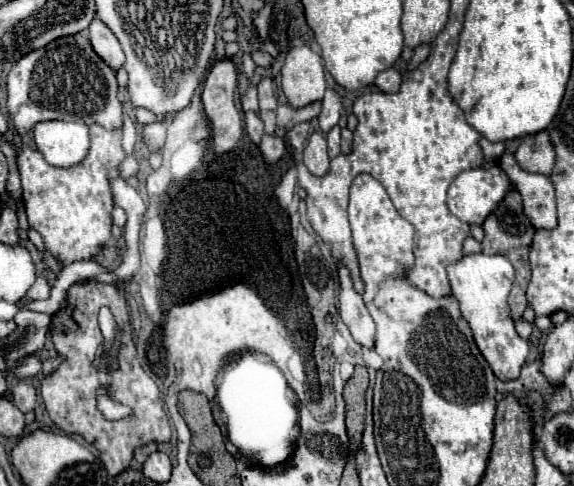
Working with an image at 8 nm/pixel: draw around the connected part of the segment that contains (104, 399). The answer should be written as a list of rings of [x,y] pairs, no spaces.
[[[108,384],[100,386],[96,390],[96,400],[98,400],[98,410],[100,414],[106,418],[106,420],[122,420],[126,416],[132,416],[132,410],[130,406],[122,404],[122,402],[116,402],[110,394],[110,388]]]

